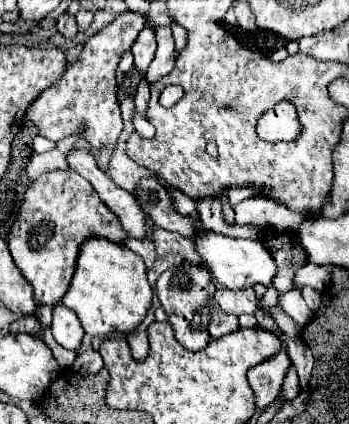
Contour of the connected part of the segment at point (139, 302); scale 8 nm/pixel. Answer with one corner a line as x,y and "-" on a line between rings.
104,237
86,239
80,245
76,271
62,303
78,315
88,335
104,337
112,331
132,331
152,303
152,287
146,281
144,261
126,245
114,245
114,241

